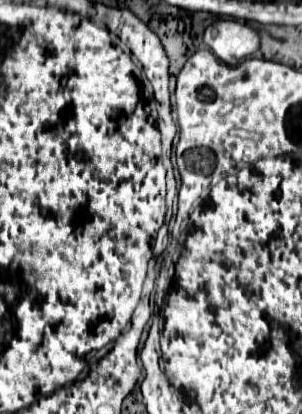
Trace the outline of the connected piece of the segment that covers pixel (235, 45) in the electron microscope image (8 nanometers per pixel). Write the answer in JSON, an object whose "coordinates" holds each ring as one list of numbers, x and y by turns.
{"coordinates":[[217,20,205,30,205,44,225,64,239,64,259,50,259,32,235,20]]}

